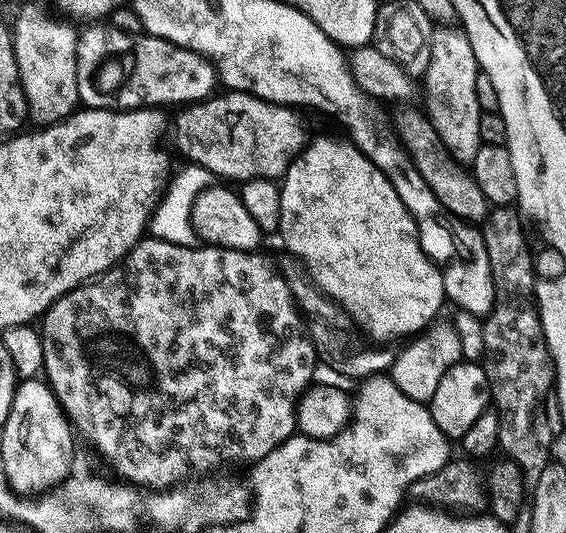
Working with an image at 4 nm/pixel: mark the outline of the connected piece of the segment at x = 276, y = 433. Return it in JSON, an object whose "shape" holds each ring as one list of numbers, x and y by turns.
{"shape":[[155,238,141,239,140,243,135,244,132,249,124,255,123,260,107,272,96,277,95,280,74,289,72,292,67,292,61,300,55,300,52,307,44,313,42,317,42,335,44,337,44,371,46,383,52,389,52,393,56,395,56,399,60,401,61,408,77,425,85,424,88,427,88,440,112,463,112,468,117,472,123,481,129,485,137,486,141,484,144,488,152,488,148,490,168,490,173,486,183,485,185,482,191,481,192,476,200,476,203,472,208,472,211,468,216,468,219,464,228,464,231,460,249,460,255,462,261,460,266,454,270,454,276,446,284,440,289,440,290,437,297,431,296,423,296,406,300,402,300,397,304,395,306,389,313,383,312,375,318,363,316,355,316,346,312,343,311,335,306,334,306,324,302,319,302,313,297,305,296,299,292,296,292,285,286,279,280,277,280,272,268,260,263,260,260,254,251,252,239,252,233,248,217,248,215,246,191,246,175,245,174,242,164,241]]}

